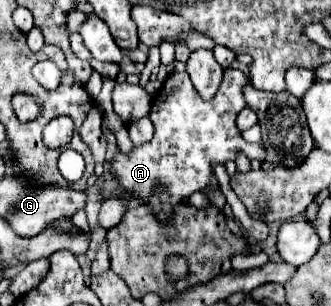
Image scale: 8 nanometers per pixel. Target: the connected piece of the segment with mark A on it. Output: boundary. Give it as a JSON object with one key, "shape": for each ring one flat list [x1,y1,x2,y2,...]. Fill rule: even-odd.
{"shape":[[227,67,219,91,211,101,205,101,199,97,185,71,173,71,173,77,169,77,153,95,153,139,133,147,131,153,115,153,111,161,111,175,123,189,125,197,139,199,155,211,167,239,175,237,175,207,187,203,195,191,203,191,209,185,213,177,213,163,235,161,239,153,245,153,249,159,263,159,263,145,243,141,241,131,235,125,235,117,247,105,243,97,243,89,247,85,249,77,243,71]]}

